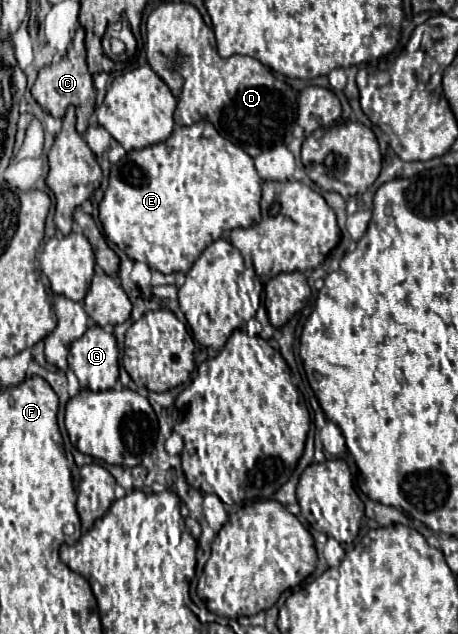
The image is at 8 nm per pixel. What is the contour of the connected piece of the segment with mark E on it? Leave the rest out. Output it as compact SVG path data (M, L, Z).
M209 121L191 127L175 127L163 143L129 151L111 167L109 187L99 203L99 221L105 237L111 239L131 261L147 263L161 273L187 273L195 259L221 237L227 229L251 227L261 221L261 177L253 167L253 159L237 145L217 133Z

